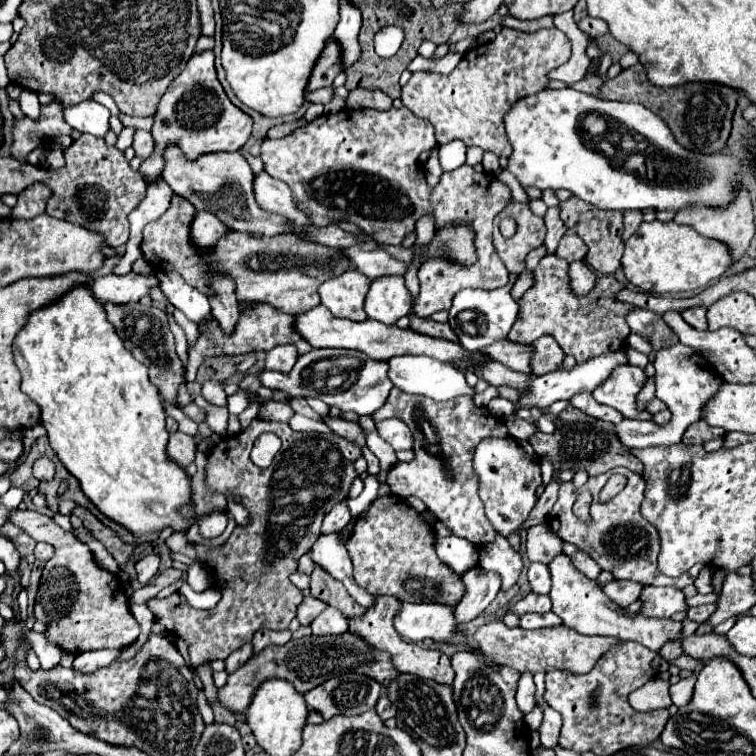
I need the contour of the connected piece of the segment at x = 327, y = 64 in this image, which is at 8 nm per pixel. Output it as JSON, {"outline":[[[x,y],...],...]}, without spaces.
{"outline":[[[331,37],[321,53],[321,59],[317,61],[313,69],[313,77],[309,77],[307,91],[315,91],[315,89],[331,85],[333,79],[343,71],[341,67],[343,67],[343,51],[339,41]]]}

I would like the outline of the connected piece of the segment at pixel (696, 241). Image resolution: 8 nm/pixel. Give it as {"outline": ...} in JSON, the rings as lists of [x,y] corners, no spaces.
{"outline":[[[651,221],[641,223],[637,235],[625,241],[625,253],[621,259],[625,277],[641,291],[649,293],[683,293],[707,287],[713,279],[721,277],[733,265],[731,249],[715,239],[699,235],[689,225],[677,225],[675,221]]]}

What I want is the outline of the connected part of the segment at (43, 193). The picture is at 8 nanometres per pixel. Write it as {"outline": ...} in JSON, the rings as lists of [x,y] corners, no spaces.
{"outline":[[[33,183],[17,195],[17,205],[13,207],[13,219],[33,219],[45,213],[45,205],[51,197],[49,187],[43,183]]]}

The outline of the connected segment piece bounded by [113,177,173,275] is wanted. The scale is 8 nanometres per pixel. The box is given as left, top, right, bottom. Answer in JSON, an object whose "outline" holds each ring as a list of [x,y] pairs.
{"outline":[[[143,177],[143,181],[147,183],[147,195],[145,199],[137,205],[137,209],[133,209],[133,213],[129,213],[129,221],[131,221],[131,237],[127,241],[127,251],[123,255],[118,264],[115,266],[113,273],[116,275],[126,275],[131,271],[131,265],[141,257],[141,231],[149,221],[155,221],[167,207],[169,201],[173,197],[171,187],[165,183],[163,177],[157,177],[155,181]]]}

